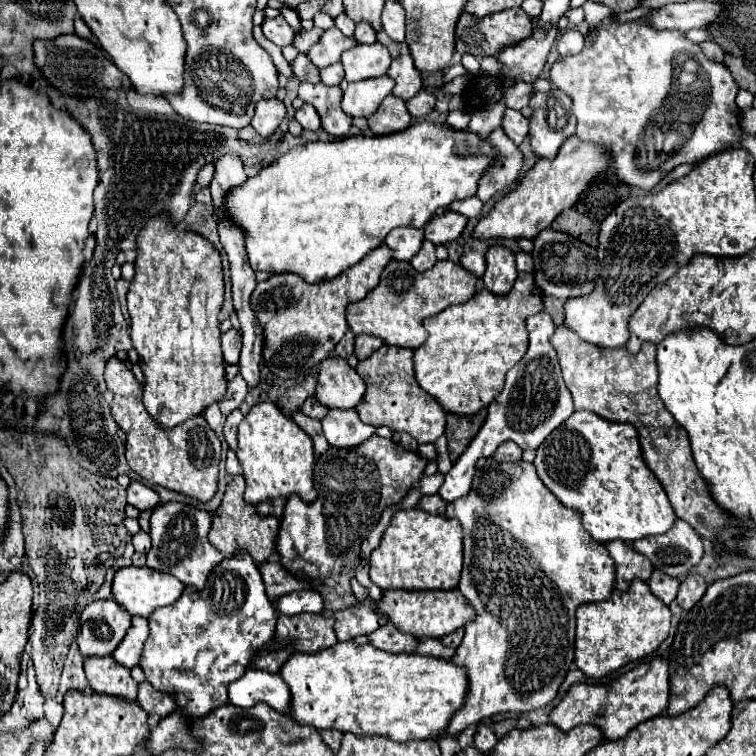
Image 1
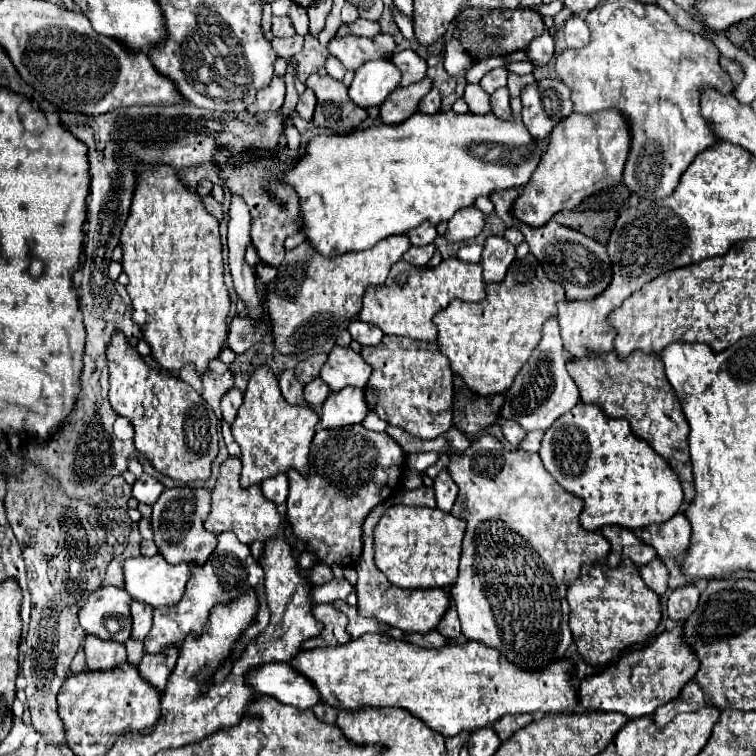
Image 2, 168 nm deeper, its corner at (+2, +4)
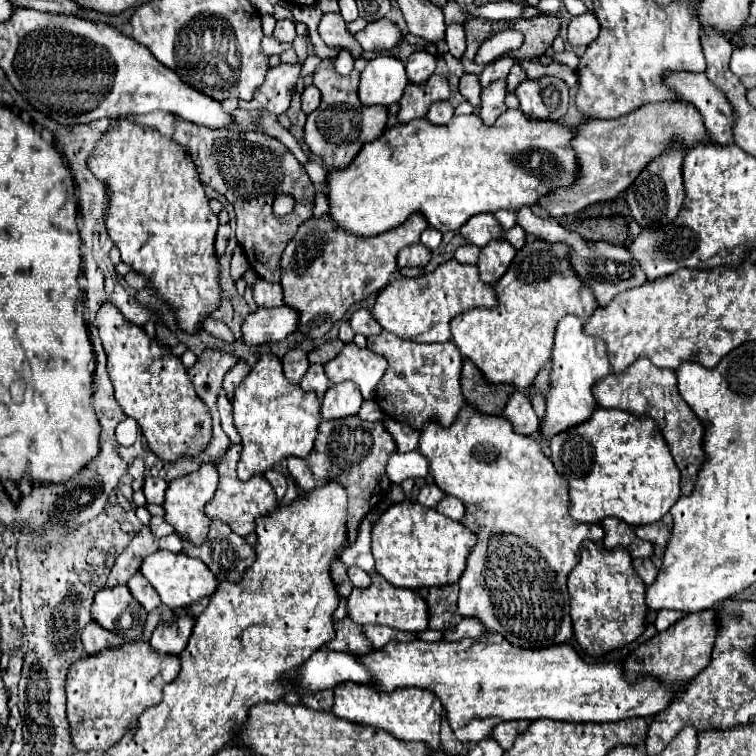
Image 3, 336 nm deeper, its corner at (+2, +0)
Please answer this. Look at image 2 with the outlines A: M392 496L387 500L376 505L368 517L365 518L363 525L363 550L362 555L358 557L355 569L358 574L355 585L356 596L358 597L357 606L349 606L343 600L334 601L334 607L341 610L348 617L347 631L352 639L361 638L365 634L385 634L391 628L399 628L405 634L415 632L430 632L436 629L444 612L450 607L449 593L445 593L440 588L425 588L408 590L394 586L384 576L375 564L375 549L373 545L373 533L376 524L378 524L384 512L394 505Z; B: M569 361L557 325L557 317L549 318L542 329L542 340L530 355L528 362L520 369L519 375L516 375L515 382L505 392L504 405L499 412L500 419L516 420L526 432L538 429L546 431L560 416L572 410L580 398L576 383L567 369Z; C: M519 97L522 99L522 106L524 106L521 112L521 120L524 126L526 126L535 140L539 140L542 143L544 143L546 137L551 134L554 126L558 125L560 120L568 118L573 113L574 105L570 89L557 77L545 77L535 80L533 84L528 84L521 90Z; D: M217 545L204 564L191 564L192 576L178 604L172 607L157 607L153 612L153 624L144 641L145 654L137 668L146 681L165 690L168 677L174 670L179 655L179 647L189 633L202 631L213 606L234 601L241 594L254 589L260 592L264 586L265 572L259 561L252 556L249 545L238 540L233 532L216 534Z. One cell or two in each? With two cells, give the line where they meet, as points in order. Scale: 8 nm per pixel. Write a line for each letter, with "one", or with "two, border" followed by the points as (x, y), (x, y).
A: two, border (357, 606), (356, 609), (362, 615), (374, 617), (389, 627)
B: one
C: one
D: two, border (178, 647), (170, 644), (163, 649), (145, 653)

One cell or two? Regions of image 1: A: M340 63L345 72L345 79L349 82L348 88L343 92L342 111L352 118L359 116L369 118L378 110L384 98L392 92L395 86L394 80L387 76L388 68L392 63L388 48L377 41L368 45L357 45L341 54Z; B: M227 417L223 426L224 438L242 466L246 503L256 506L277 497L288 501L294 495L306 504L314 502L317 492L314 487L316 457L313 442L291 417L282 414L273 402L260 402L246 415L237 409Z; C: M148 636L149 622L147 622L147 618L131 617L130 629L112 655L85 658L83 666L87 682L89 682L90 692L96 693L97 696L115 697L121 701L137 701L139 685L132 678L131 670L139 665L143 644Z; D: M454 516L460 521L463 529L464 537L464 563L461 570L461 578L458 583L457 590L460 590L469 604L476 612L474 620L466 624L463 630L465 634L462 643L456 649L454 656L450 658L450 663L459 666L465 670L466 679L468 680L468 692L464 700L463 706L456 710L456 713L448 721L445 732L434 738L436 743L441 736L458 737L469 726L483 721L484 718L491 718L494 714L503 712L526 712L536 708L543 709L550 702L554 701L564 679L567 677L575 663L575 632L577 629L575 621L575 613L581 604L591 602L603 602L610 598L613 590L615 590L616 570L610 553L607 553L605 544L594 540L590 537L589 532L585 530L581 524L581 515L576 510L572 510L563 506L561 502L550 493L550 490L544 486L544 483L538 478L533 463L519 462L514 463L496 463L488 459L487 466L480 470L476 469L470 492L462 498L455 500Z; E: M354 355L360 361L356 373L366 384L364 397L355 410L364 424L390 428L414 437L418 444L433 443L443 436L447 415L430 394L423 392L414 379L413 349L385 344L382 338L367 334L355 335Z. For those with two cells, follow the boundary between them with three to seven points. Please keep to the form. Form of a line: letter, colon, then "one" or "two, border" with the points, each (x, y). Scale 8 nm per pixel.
A: two, border (386, 75), (367, 78), (349, 82)
B: two, border (244, 415), (236, 428), (237, 445), (235, 451)
C: two, border (111, 655), (119, 665), (123, 665), (130, 671)
D: one
E: two, border (384, 345), (381, 345), (368, 357), (360, 361)

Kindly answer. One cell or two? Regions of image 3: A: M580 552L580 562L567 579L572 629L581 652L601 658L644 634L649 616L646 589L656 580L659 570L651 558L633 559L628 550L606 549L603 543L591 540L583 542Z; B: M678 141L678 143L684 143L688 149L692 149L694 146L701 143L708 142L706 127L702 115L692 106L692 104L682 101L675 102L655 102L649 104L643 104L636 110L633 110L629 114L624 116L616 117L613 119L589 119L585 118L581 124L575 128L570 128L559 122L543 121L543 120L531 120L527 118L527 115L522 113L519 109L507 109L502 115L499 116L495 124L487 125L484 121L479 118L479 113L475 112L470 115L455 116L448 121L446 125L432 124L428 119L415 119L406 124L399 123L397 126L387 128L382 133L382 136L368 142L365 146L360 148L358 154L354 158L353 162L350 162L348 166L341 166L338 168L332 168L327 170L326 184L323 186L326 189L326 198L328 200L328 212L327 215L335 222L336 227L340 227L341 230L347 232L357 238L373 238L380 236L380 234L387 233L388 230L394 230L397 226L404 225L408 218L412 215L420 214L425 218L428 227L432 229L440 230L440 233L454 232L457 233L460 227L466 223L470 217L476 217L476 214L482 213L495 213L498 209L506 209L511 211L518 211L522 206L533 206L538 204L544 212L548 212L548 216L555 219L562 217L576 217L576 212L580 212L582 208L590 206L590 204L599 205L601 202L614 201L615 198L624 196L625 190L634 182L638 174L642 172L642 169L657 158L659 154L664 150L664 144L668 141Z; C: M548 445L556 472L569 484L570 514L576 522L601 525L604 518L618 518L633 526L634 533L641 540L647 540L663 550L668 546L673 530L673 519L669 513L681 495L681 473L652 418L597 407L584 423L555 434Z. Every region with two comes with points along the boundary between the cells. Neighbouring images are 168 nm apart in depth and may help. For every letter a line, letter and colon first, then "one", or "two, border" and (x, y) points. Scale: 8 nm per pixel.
A: two, border (633, 559), (634, 571), (647, 585)
B: two, border (572, 128), (570, 148), (576, 164), (575, 178), (569, 185), (545, 193), (537, 203)
C: two, border (668, 513), (657, 521), (639, 524), (634, 527)

